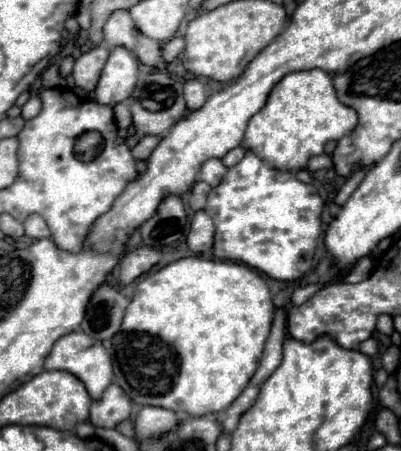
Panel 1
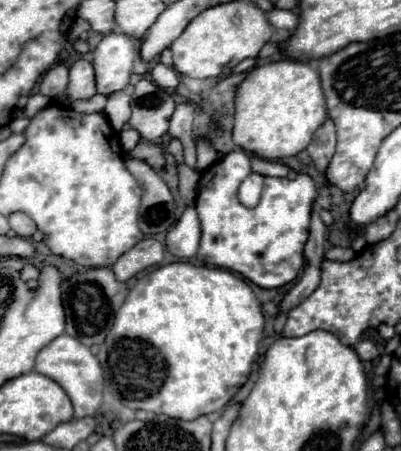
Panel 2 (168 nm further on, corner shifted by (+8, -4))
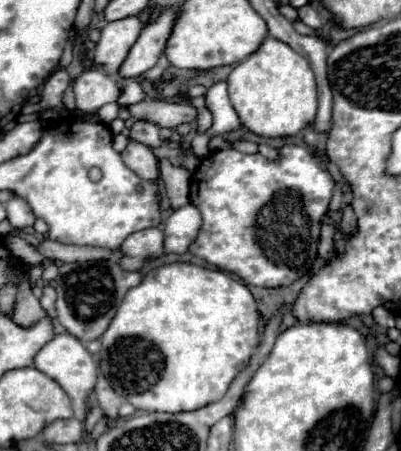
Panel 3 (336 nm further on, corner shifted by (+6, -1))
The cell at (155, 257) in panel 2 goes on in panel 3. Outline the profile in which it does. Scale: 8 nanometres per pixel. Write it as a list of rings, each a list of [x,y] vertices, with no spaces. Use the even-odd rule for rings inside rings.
[[[158,227],[142,229],[126,237],[122,243],[124,257],[120,261],[122,269],[126,271],[138,271],[148,257],[160,257],[164,253],[162,249],[164,243],[164,233]]]

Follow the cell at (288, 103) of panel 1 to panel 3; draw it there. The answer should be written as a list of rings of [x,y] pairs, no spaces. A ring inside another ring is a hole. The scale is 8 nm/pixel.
[[[268,37],[228,75],[230,101],[246,129],[262,137],[290,137],[316,117],[316,81],[308,61],[290,45]]]

